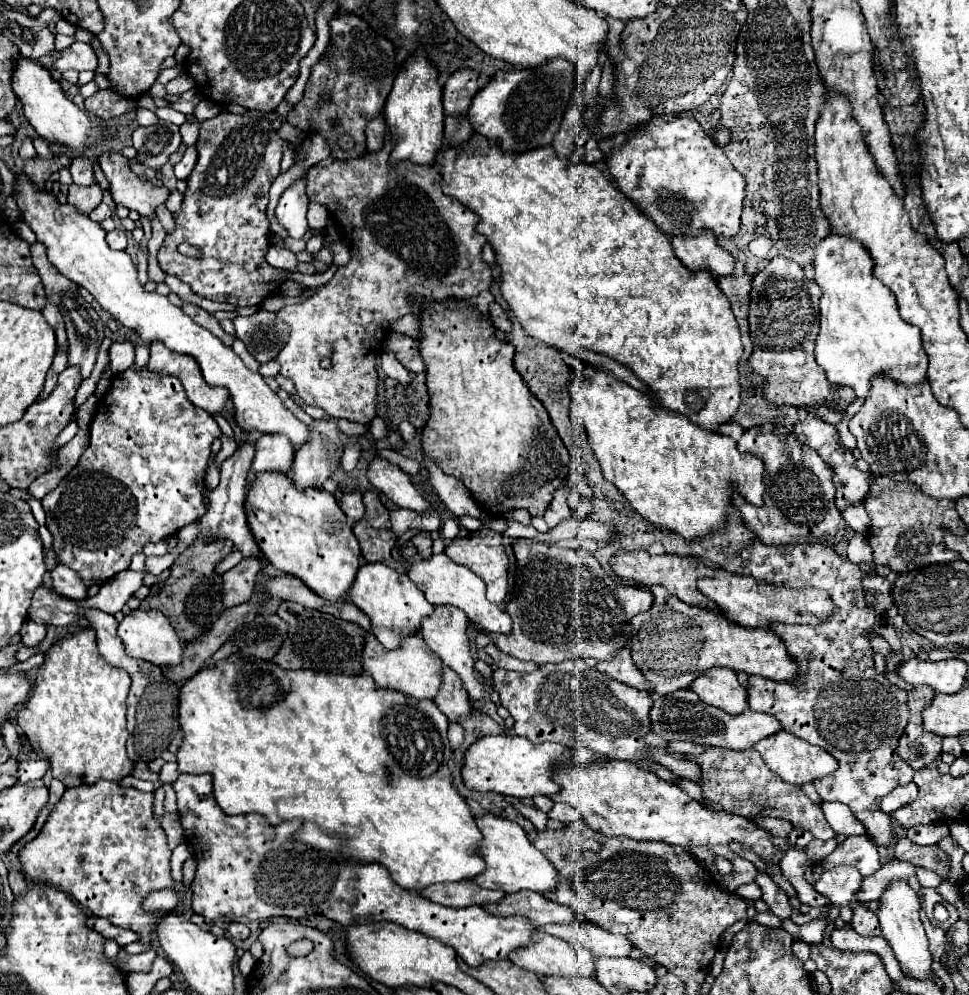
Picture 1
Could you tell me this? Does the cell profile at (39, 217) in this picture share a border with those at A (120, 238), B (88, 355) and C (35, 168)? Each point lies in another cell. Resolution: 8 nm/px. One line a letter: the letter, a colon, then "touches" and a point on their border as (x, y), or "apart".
A: touches (110, 246)
B: touches (54, 265)
C: touches (32, 182)

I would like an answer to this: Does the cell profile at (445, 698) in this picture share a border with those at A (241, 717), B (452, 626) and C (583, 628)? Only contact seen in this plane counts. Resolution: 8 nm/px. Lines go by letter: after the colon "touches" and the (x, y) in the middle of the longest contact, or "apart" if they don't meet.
A: touches (441, 711)
B: touches (460, 680)
C: apart

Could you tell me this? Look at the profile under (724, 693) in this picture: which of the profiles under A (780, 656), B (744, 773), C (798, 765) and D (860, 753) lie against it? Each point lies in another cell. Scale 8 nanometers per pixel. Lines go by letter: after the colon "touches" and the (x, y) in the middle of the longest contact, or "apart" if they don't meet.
A: touches (711, 668)
B: apart
C: apart
D: touches (747, 697)

